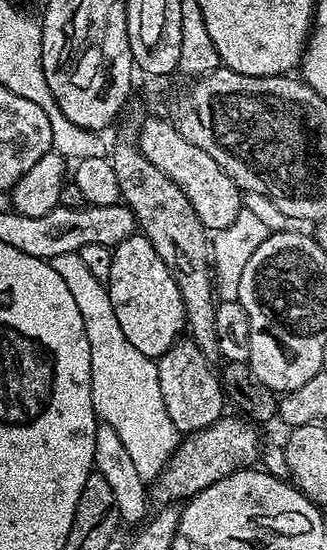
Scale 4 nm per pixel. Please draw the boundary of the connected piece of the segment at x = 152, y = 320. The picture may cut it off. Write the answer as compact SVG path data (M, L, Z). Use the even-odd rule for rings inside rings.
M135 232L128 240L113 247L113 252L108 289L116 321L120 323L125 338L132 343L132 348L157 360L179 341L181 334L178 333L187 329L184 300L176 280L141 232Z

